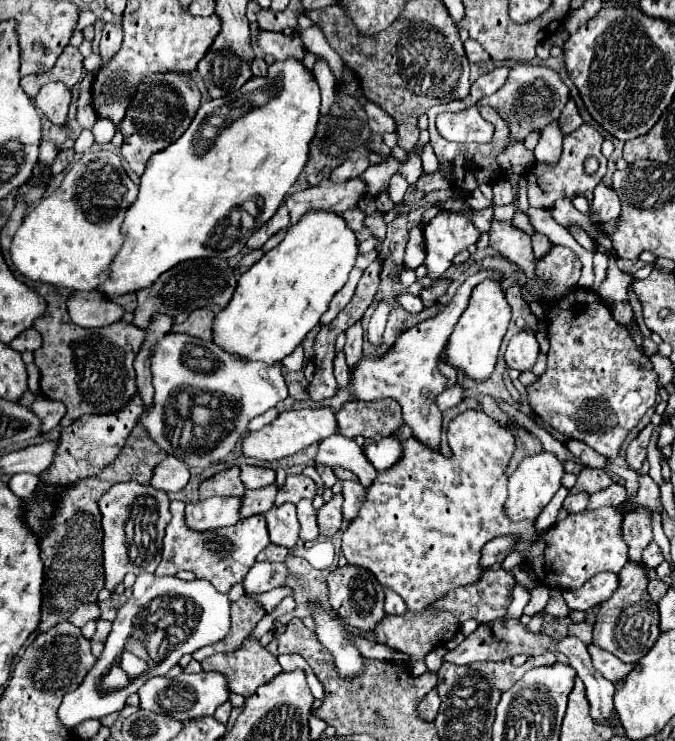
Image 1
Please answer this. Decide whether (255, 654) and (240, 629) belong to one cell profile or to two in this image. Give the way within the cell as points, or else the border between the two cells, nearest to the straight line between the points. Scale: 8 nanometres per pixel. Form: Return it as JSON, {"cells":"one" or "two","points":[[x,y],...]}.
{"cells":"two","points":[[201,662],[203,659],[217,653],[231,653],[231,651],[235,651],[235,649],[238,649],[243,644],[243,639],[251,634]]}

